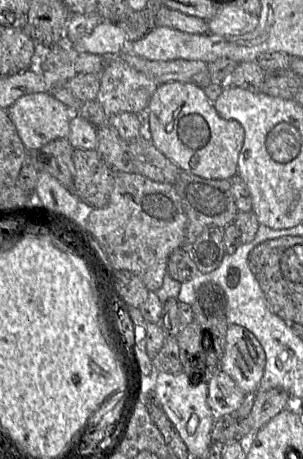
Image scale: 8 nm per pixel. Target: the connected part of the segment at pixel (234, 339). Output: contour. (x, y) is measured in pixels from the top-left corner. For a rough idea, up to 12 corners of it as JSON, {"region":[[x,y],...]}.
{"region":[[229,324],[220,369],[244,394],[256,393],[265,351],[254,334]]}

